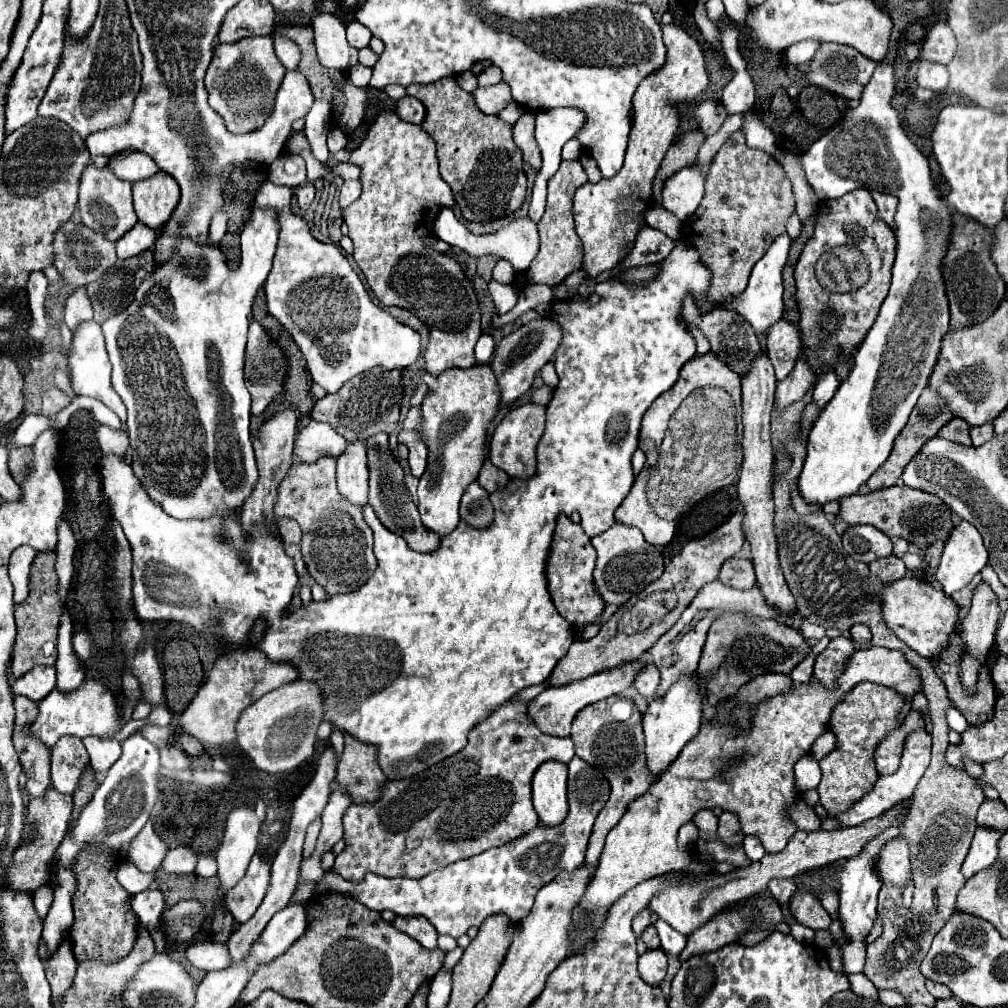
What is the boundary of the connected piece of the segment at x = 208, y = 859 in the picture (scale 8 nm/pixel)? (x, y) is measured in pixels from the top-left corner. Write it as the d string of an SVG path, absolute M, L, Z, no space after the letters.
M199 855L197 865L195 865L195 875L199 877L213 877L217 875L217 861L215 855Z

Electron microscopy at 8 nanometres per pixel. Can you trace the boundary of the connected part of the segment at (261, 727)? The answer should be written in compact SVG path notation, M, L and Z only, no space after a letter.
M291 681L269 691L249 705L237 721L237 743L267 773L281 773L299 767L313 755L315 733L325 715L325 697L315 681Z

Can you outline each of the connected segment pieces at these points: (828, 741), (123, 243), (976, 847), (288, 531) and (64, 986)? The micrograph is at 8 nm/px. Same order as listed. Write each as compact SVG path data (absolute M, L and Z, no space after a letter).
M825 731L825 733L821 733L821 735L815 739L815 743L813 743L813 747L811 747L811 755L817 757L817 759L821 759L825 753L829 753L829 751L833 751L833 749L835 749L835 737L833 737L829 731Z
M137 223L117 241L117 255L119 255L119 259L129 259L129 257L135 257L141 251L153 247L153 243L155 243L155 231L145 227L143 223Z
M977 827L973 841L971 841L971 849L963 861L961 873L969 879L975 873L979 873L981 869L993 865L995 857L997 857L997 841L1001 839L1003 831L991 831L987 827Z
M289 517L279 519L279 533L281 533L283 541L289 545L297 545L301 541L301 529L295 519L289 519Z
M65 939L61 943L61 949L57 949L57 953L51 957L45 971L47 971L47 981L51 985L51 991L53 991L51 993L53 1007L57 1007L57 1003L61 1003L63 995L73 985L73 979L75 979L75 973L77 973L77 961L73 957L69 939Z

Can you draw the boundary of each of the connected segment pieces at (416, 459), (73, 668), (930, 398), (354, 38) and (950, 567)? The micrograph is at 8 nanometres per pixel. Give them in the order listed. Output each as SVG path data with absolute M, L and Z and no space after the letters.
M399 433L399 441L407 443L409 447L409 467L411 473L415 477L421 477L425 471L425 463L427 463L427 447L423 441L419 441L419 437L415 433Z
M63 611L63 619L61 619L61 625L59 625L59 643L57 643L59 657L57 657L57 663L55 663L57 689L61 689L61 691L77 689L85 679L81 661L77 659L73 645L71 645L71 637L73 637L71 619L69 619L69 613Z
M925 389L925 393L921 393L911 417L909 417L909 425L905 425L905 429L897 435L897 441L893 445L893 453L889 455L889 461L885 461L885 465L881 465L881 469L877 469L877 473L867 481L867 487L871 491L877 491L877 489L883 489L883 487L891 487L897 483L897 479L901 477L905 465L915 457L915 453L919 453L919 449L931 439L937 435L937 431L947 423L951 421L953 415L947 411L947 405L937 399L937 393L933 393L931 389Z
M351 21L347 25L347 41L349 45L353 45L355 49L361 49L361 47L369 47L369 41L371 41L371 31L367 27L363 27L359 21Z
M967 521L955 525L945 543L941 563L937 567L937 581L947 595L963 589L987 565L987 549L981 533Z

